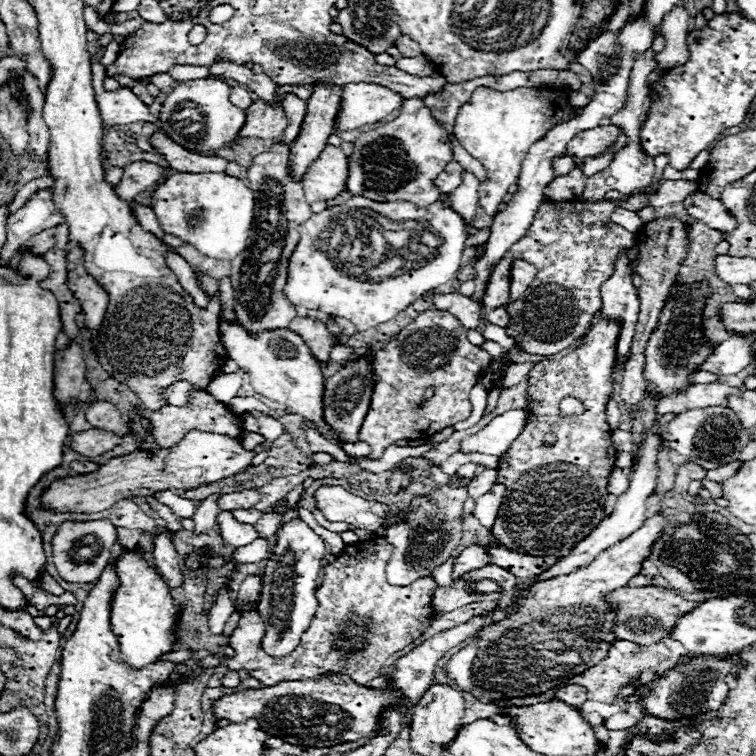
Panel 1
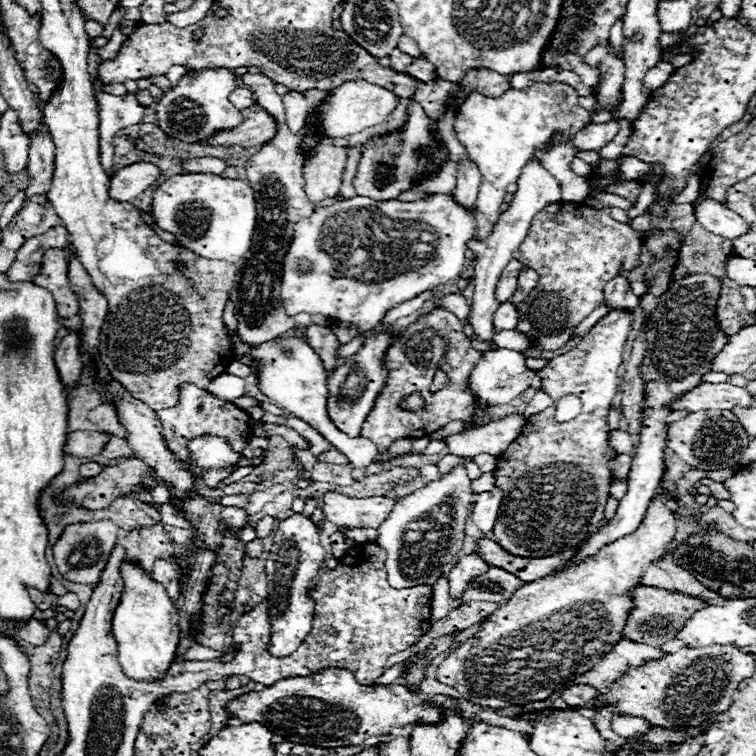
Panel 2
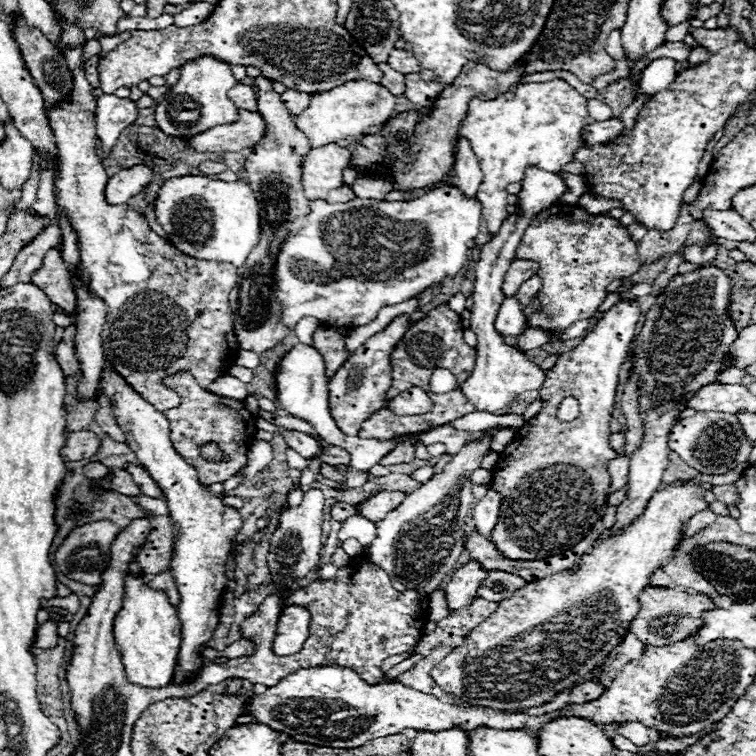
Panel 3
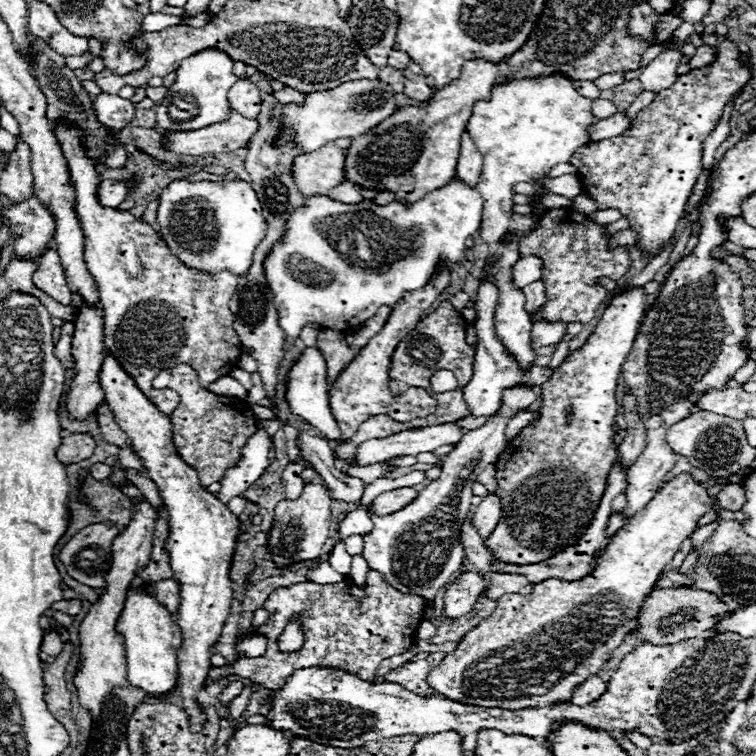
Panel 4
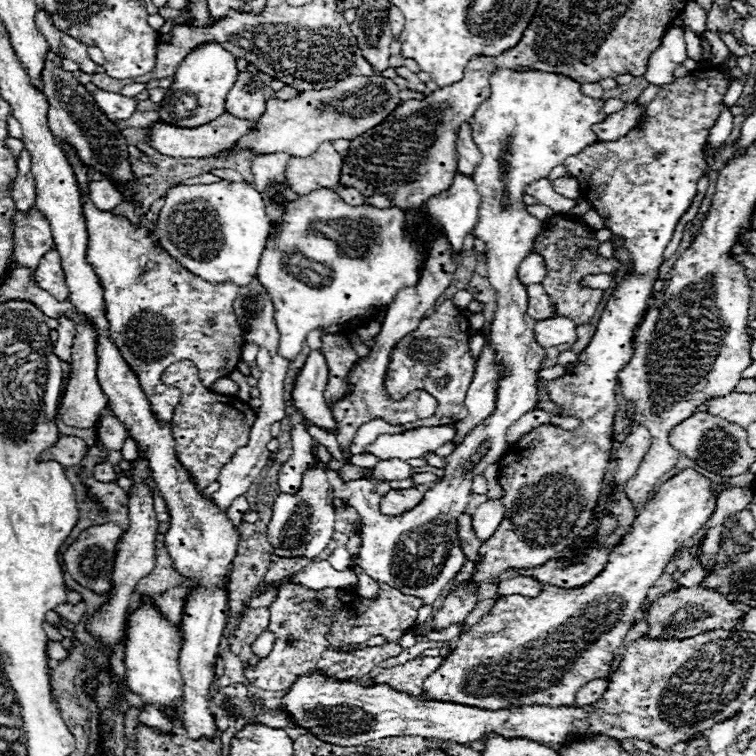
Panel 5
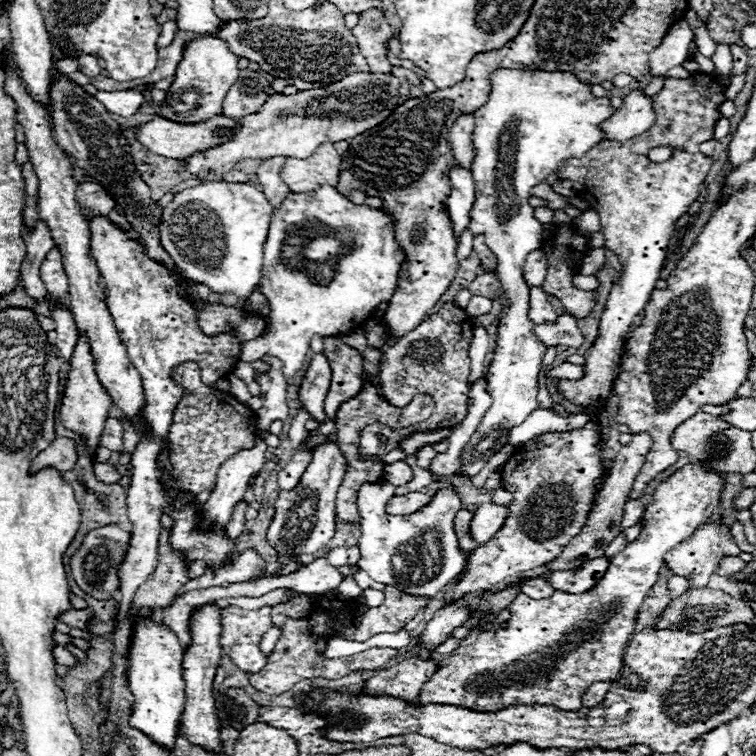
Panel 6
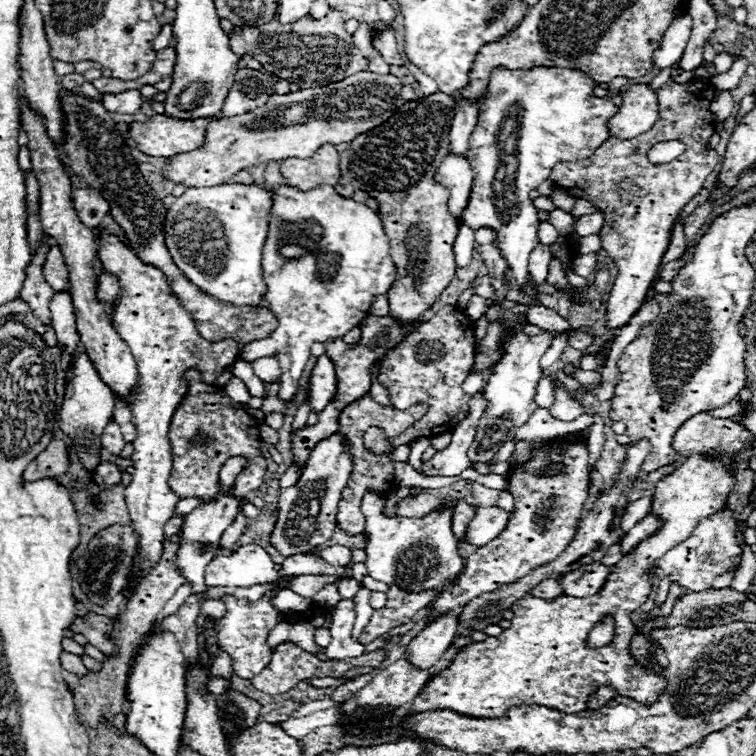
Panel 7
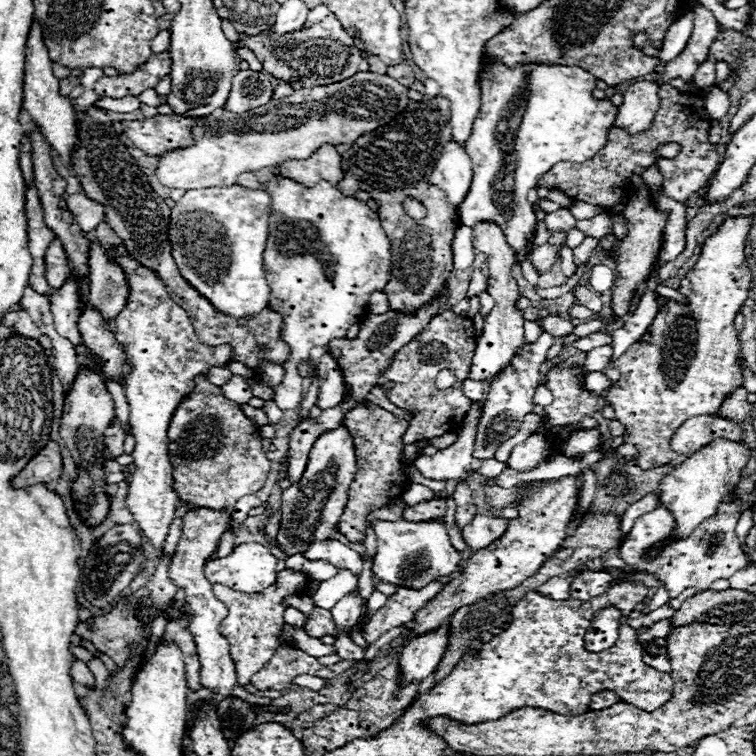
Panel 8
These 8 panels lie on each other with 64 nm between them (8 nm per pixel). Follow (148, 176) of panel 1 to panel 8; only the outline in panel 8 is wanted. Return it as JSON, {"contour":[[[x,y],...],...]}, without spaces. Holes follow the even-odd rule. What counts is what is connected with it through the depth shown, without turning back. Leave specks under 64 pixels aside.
{"contour":[[[84,192],[66,196],[66,204],[68,204],[68,210],[72,212],[74,220],[78,222],[78,226],[84,232],[94,230],[104,218],[104,208],[100,204],[96,204],[94,200],[90,200]]]}

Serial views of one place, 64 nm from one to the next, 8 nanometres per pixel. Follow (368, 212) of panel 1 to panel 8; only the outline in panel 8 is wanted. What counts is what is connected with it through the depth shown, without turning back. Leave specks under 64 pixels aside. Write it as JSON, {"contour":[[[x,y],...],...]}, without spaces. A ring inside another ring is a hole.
{"contour":[[[454,140],[446,144],[440,160],[432,170],[430,182],[446,192],[452,206],[458,206],[472,182],[472,160],[466,154],[466,148]],[[276,176],[266,184],[266,192],[272,198],[272,214],[270,236],[264,250],[264,276],[272,290],[270,308],[284,316],[282,340],[292,350],[290,358],[282,364],[286,374],[282,384],[278,386],[278,392],[274,394],[274,402],[282,410],[294,410],[304,398],[302,378],[298,376],[300,360],[308,360],[308,352],[314,346],[326,346],[334,338],[346,338],[348,328],[354,322],[362,320],[370,294],[374,290],[382,290],[384,284],[390,280],[392,252],[390,238],[382,230],[378,214],[354,196],[346,198],[330,182],[322,180],[314,188],[306,188],[290,178]]]}

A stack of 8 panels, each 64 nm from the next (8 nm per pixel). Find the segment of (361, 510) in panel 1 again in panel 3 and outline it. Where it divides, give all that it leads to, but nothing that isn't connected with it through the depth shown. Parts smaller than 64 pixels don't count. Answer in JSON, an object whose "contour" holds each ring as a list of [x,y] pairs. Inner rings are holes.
{"contour":[[[380,492],[376,496],[372,496],[366,504],[362,504],[362,516],[376,522],[382,520],[388,512],[392,512],[394,508],[398,508],[398,504],[402,504],[402,500],[406,498],[406,492]],[[334,504],[332,506],[332,510],[330,510],[330,514],[332,514],[332,520],[336,520],[336,522],[344,522],[346,518],[350,518],[352,514],[356,514],[356,506],[348,506],[348,504]]]}

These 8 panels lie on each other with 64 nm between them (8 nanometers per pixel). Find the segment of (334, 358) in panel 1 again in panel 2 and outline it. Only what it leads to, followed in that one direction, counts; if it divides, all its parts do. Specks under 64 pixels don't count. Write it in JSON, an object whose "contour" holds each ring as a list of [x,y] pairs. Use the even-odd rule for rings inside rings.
{"contour":[[[358,330],[358,334],[348,342],[348,344],[342,344],[340,348],[338,348],[338,358],[340,360],[346,360],[346,358],[350,358],[350,356],[354,356],[358,350],[360,350],[360,346],[362,346],[362,330]]]}

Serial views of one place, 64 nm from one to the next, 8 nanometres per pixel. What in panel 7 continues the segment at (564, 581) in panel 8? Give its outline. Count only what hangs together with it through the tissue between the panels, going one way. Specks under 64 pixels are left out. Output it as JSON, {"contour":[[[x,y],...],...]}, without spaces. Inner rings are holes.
{"contour":[[[550,578],[550,580],[542,582],[542,584],[538,584],[536,588],[532,588],[532,590],[530,590],[530,594],[538,596],[538,598],[558,598],[558,596],[562,596],[562,594],[564,594],[564,590],[562,590],[560,580]]]}

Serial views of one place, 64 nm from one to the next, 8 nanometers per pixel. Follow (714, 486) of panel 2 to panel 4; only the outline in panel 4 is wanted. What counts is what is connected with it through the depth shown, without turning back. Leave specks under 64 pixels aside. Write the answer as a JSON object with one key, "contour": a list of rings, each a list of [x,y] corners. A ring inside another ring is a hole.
{"contour":[[[728,484],[728,486],[724,486],[722,492],[716,496],[716,500],[718,500],[720,508],[730,510],[730,512],[738,512],[738,510],[744,506],[744,502],[746,502],[744,490],[738,488],[738,484]]]}

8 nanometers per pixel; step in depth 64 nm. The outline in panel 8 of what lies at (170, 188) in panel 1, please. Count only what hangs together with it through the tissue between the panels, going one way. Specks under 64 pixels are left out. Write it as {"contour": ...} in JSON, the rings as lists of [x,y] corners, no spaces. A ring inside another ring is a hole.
{"contour":[[[244,186],[188,190],[170,214],[170,246],[174,262],[188,284],[198,290],[210,304],[232,318],[252,318],[270,308],[270,288],[264,280],[264,248],[268,242],[270,196],[266,190],[250,190]]]}

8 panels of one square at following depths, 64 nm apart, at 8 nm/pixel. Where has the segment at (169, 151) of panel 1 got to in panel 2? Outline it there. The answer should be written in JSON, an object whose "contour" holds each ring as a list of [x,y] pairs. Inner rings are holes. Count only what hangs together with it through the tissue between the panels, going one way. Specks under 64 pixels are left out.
{"contour":[[[194,158],[182,164],[186,172],[202,172],[202,174],[222,174],[226,164],[218,158]]]}

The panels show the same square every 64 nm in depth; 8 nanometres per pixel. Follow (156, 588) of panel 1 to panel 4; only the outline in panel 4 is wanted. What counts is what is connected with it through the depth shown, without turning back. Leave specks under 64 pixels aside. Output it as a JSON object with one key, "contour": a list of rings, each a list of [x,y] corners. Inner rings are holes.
{"contour":[[[130,588],[124,612],[120,614],[116,628],[120,634],[124,634],[128,682],[134,688],[144,688],[144,692],[152,696],[170,694],[178,684],[176,652],[182,644],[182,632],[172,614],[166,612],[166,608],[160,606],[158,600],[146,590]]]}

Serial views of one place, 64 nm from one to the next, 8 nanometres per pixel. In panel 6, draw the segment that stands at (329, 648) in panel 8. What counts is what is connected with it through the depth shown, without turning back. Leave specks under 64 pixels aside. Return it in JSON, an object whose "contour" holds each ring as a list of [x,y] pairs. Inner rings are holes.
{"contour":[[[272,626],[272,628],[262,636],[262,650],[264,650],[264,654],[270,654],[270,652],[274,650],[276,642],[280,640],[280,636],[282,636],[282,630],[280,630],[278,626]]]}

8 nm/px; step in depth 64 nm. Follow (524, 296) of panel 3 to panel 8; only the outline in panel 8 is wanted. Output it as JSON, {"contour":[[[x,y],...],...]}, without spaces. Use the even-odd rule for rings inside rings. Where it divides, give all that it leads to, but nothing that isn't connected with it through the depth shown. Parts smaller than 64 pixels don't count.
{"contour":[[[548,316],[548,318],[544,320],[544,330],[546,330],[548,334],[552,334],[554,338],[558,338],[558,336],[568,336],[568,334],[572,334],[574,328],[576,328],[576,326],[574,326],[572,322],[568,322],[568,320],[560,318],[560,316]]]}

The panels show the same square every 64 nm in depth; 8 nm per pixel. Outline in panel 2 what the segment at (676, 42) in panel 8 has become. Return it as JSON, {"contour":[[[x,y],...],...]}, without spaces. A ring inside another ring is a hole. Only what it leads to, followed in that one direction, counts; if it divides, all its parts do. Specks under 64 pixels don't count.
{"contour":[[[660,60],[654,68],[650,68],[650,72],[646,72],[644,76],[644,84],[650,92],[654,92],[656,88],[662,88],[662,84],[666,84],[666,80],[674,74],[674,66],[670,62]]]}

